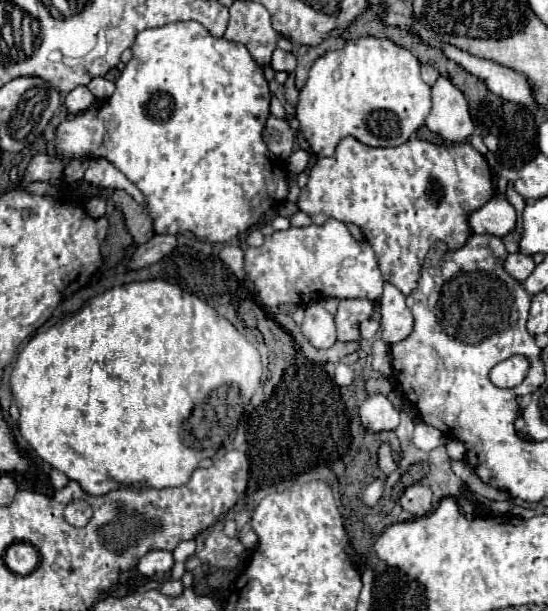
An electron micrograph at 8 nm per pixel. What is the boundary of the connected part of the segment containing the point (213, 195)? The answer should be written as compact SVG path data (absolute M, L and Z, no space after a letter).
M188 20L188 22L174 22L158 28L148 28L136 36L136 42L132 46L132 60L122 70L122 76L116 80L116 92L108 102L100 108L90 108L82 114L76 114L72 118L66 118L56 128L56 152L64 156L66 160L74 158L104 158L112 162L130 182L138 186L138 190L146 198L144 212L152 218L156 234L178 234L178 232L192 232L198 238L204 238L208 242L230 242L238 234L242 234L250 224L256 224L262 220L262 216L278 202L286 200L286 172L284 164L270 154L266 148L266 142L262 140L264 124L270 116L270 88L264 78L264 70L254 58L250 56L248 48L240 42L230 42L226 38L214 38L200 22Z

